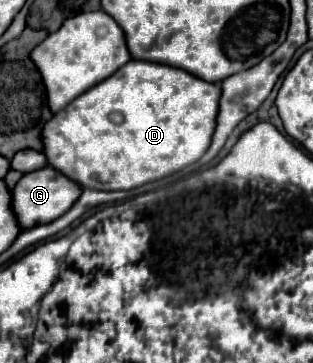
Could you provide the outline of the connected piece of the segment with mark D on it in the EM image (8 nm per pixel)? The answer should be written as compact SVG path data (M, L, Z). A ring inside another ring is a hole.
M132 59L114 75L82 93L46 123L42 129L44 153L54 169L80 183L84 189L136 189L144 183L152 183L182 171L206 153L210 147L210 137L214 135L220 93L218 83L198 79L184 69Z

